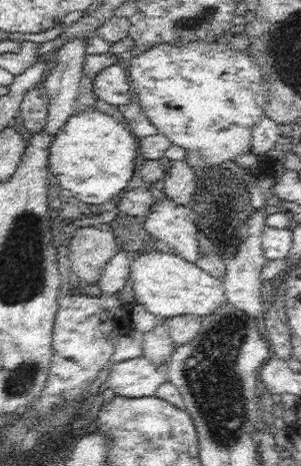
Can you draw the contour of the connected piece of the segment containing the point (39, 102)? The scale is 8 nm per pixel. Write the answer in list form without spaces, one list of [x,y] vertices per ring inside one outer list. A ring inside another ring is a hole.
[[[42,85],[26,91],[19,109],[26,127],[26,136],[44,129],[45,123],[47,123],[48,103],[49,94]]]

